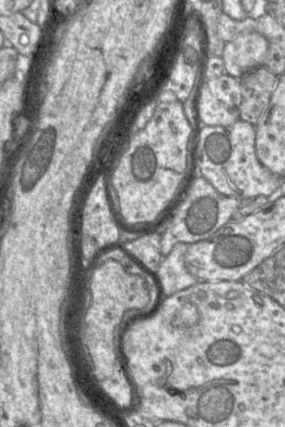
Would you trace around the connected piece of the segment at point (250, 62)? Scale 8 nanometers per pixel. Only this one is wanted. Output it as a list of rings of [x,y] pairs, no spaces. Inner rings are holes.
[[[257,32],[242,33],[226,42],[222,54],[225,73],[241,78],[251,70],[263,66],[269,47],[267,39]]]

